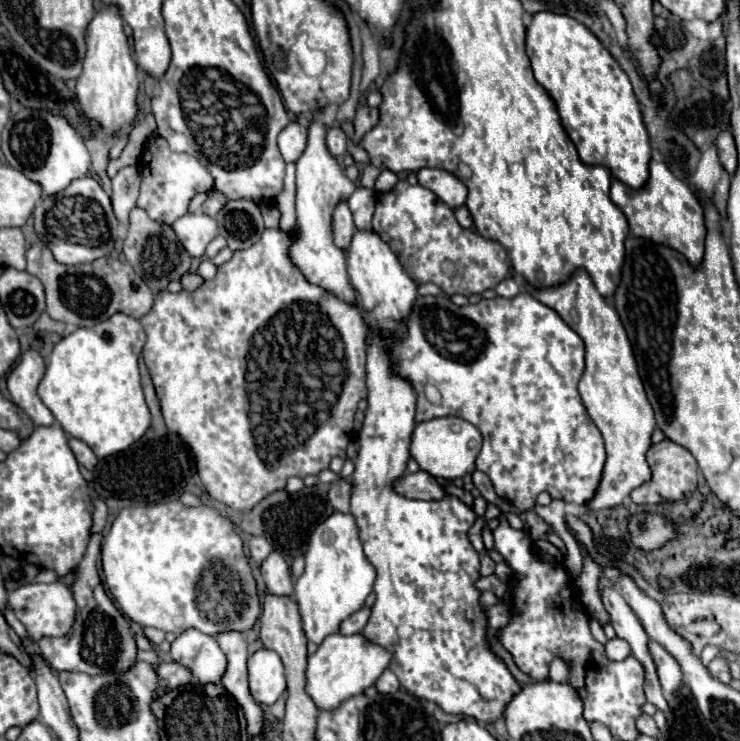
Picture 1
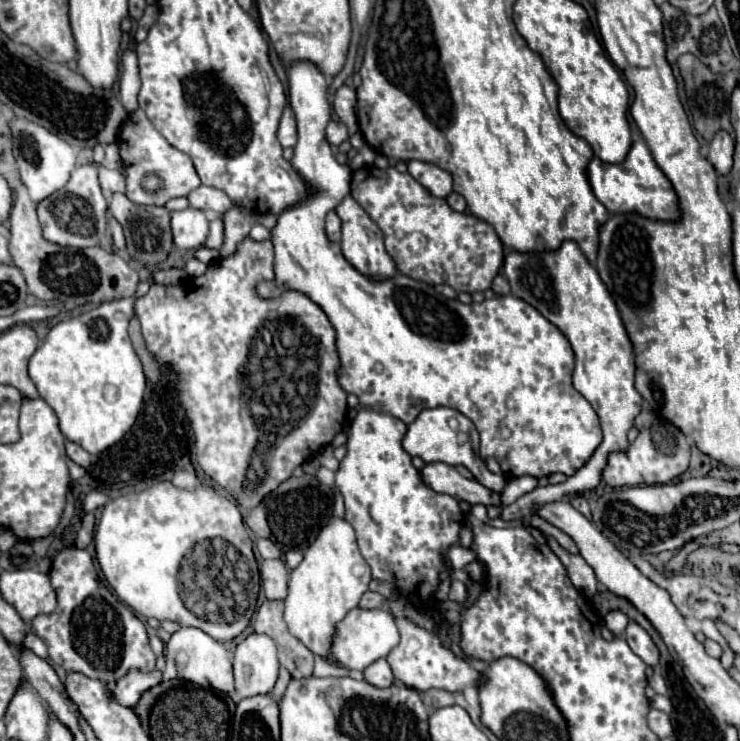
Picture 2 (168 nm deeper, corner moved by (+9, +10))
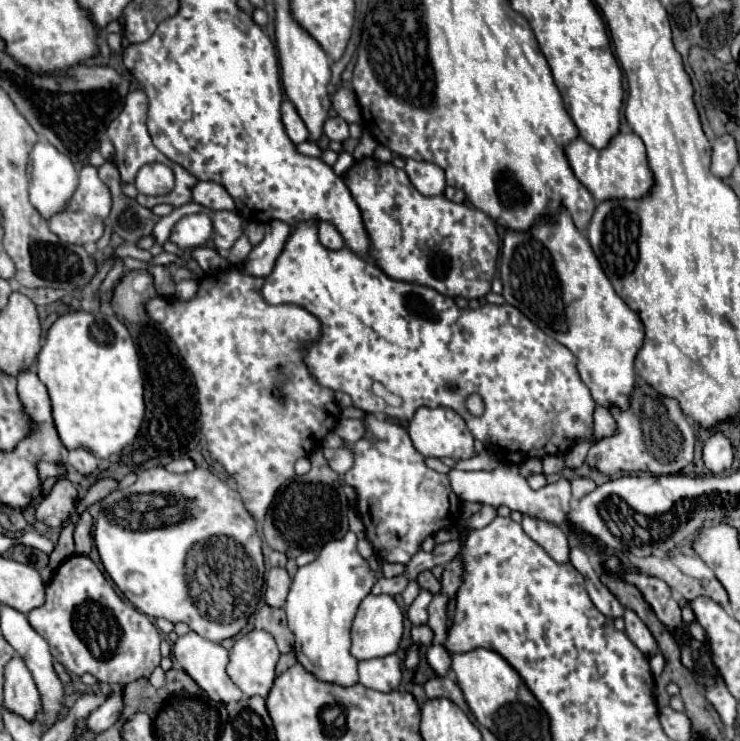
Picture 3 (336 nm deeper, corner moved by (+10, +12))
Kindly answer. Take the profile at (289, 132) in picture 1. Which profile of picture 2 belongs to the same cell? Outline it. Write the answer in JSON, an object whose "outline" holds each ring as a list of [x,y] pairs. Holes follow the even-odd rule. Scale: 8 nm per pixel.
{"outline":[[[288,106],[284,108],[284,114],[278,124],[278,142],[282,144],[282,148],[290,148],[296,144],[296,120],[294,112]]]}

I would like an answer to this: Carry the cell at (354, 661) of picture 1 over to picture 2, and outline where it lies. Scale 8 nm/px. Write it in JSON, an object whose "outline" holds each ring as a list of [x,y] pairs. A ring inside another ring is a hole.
{"outline":[[[354,608],[334,628],[334,638],[332,638],[332,646],[328,650],[328,658],[338,662],[340,666],[344,666],[348,670],[360,670],[362,672],[362,670],[366,670],[366,666],[370,666],[378,658],[386,658],[386,654],[398,642],[400,642],[400,634],[398,634],[398,628],[394,624],[394,616],[388,610]]]}

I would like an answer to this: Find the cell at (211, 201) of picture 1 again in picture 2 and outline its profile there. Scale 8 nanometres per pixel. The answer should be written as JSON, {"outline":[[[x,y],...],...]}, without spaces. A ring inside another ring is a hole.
{"outline":[[[198,186],[196,190],[192,190],[188,194],[188,200],[190,200],[190,206],[192,208],[198,208],[198,210],[214,210],[218,214],[224,214],[232,202],[230,198],[218,190],[218,188],[212,188],[212,186]]]}

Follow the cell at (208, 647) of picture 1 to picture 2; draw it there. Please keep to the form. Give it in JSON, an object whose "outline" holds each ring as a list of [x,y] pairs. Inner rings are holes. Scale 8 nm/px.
{"outline":[[[182,626],[180,630],[176,630],[166,642],[164,658],[166,658],[166,670],[164,670],[166,680],[182,678],[182,680],[196,682],[200,686],[212,686],[228,696],[234,696],[234,676],[232,676],[230,652],[226,650],[222,642],[210,638],[204,630],[198,630],[192,626]]]}

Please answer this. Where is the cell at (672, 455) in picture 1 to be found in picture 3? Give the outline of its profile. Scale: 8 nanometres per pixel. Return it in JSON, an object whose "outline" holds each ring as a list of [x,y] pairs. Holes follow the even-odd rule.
{"outline":[[[639,384],[629,396],[629,408],[621,410],[609,406],[609,412],[615,418],[617,430],[613,436],[601,438],[589,448],[587,464],[599,472],[611,476],[615,472],[649,472],[649,474],[677,474],[687,464],[693,462],[693,444],[695,434],[681,412],[677,400],[661,396],[649,384]]]}

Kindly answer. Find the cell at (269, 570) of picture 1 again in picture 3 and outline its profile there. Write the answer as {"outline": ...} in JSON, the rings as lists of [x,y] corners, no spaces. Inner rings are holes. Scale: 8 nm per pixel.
{"outline":[[[271,568],[265,578],[265,602],[273,608],[283,608],[291,588],[291,576],[285,568]]]}

